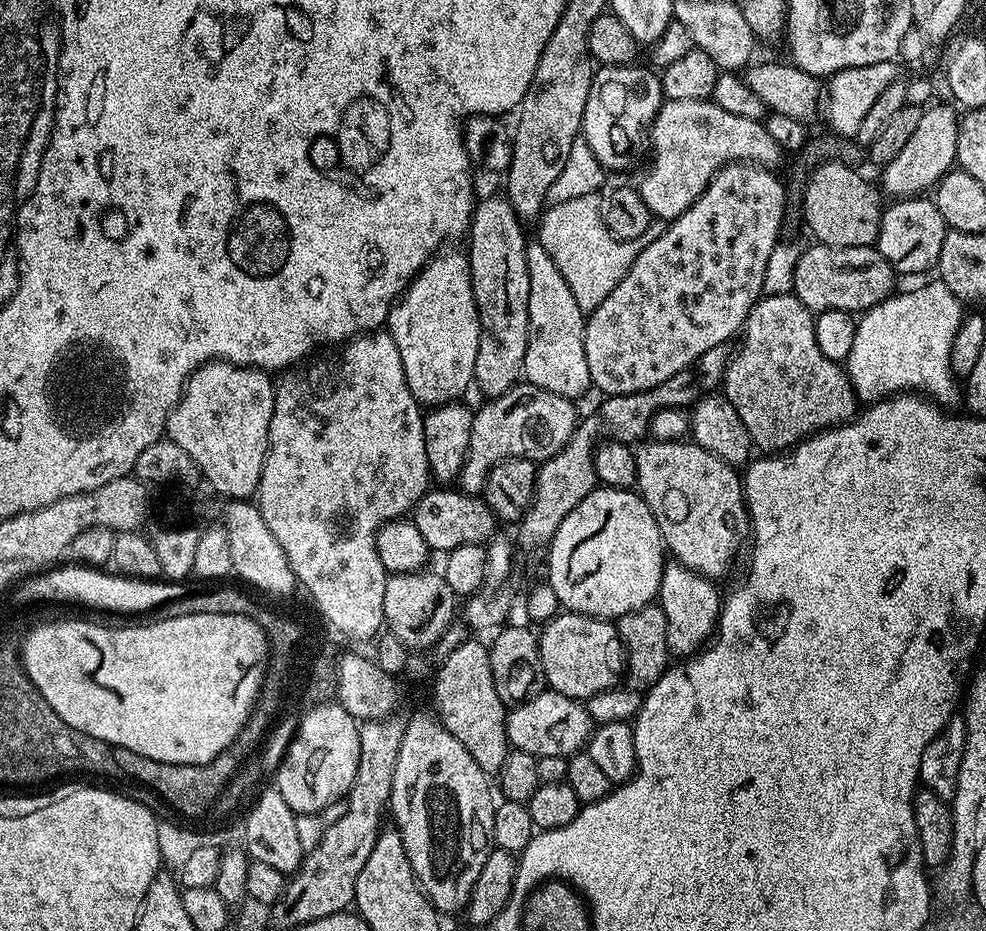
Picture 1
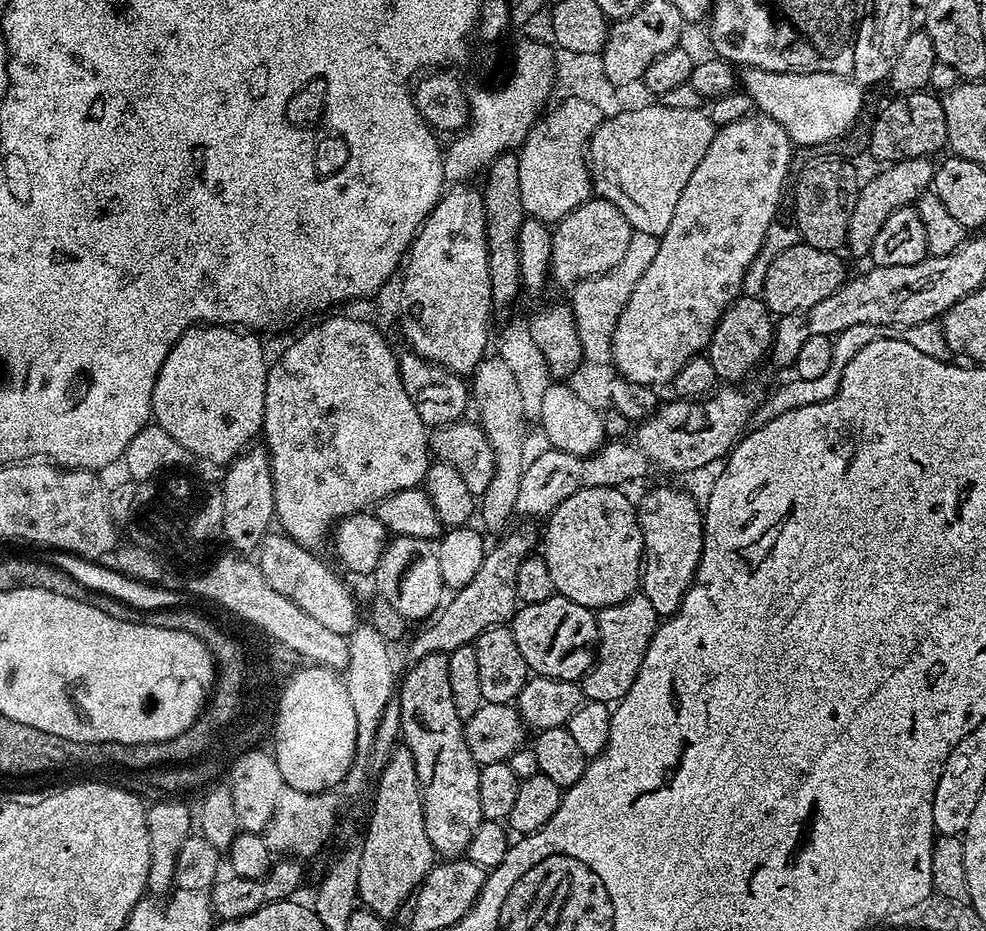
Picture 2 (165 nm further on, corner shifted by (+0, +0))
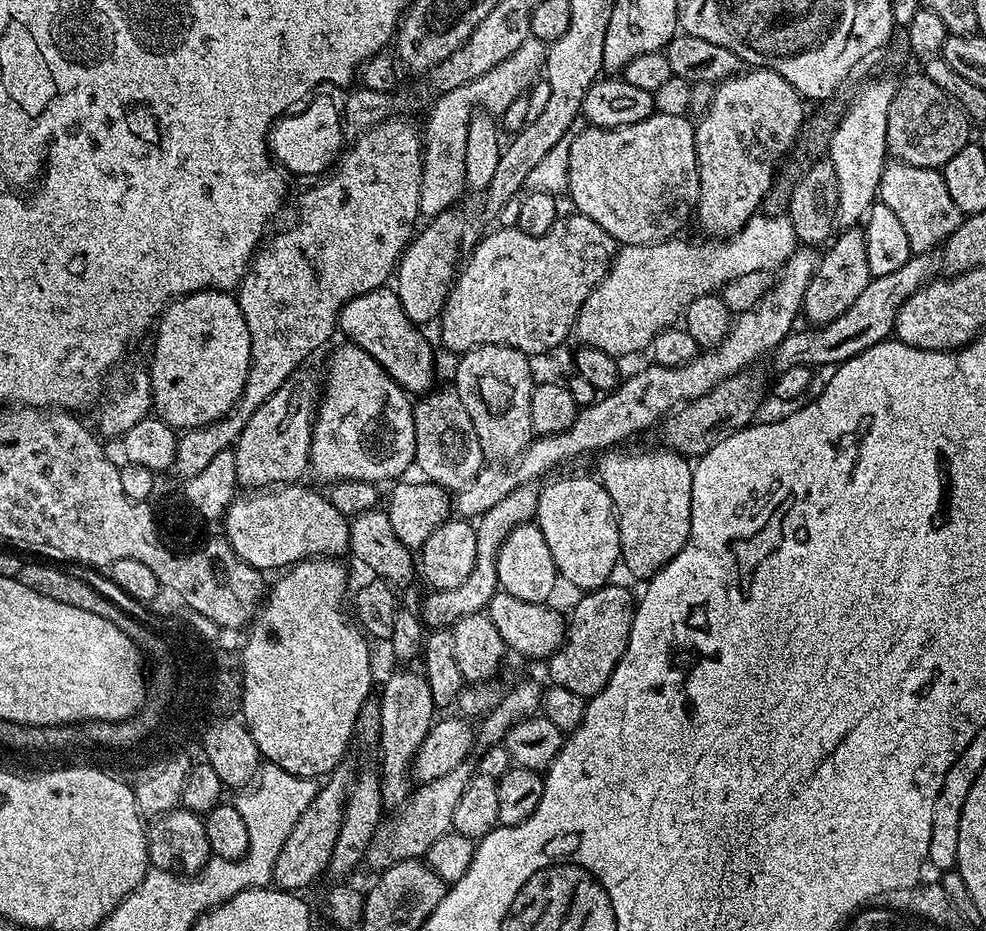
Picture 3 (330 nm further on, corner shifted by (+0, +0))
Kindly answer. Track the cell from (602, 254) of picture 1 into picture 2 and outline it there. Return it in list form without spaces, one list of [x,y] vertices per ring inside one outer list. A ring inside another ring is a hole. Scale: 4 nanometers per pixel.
[[[636,232],[622,258],[622,262],[618,262],[618,266],[614,266],[603,276],[580,280],[571,289],[570,307],[574,314],[574,322],[578,330],[578,342],[582,346],[585,361],[590,363],[609,363],[611,361],[614,312],[608,309],[608,304],[622,306],[626,303],[638,282],[638,278],[642,278],[646,266],[650,266],[650,262],[654,262],[654,256],[658,254],[659,245],[660,241],[657,237]]]

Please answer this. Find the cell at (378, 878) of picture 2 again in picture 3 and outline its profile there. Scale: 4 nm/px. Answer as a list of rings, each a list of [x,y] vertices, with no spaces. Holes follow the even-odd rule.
[[[404,666],[384,684],[384,690],[378,697],[380,706],[380,738],[378,749],[384,757],[380,760],[378,775],[380,793],[384,807],[396,810],[412,794],[414,789],[413,760],[422,746],[423,739],[432,728],[438,709],[432,701],[432,687],[423,671],[411,672],[411,667]],[[436,714],[436,715],[434,715]],[[434,715],[434,716],[432,716]]]

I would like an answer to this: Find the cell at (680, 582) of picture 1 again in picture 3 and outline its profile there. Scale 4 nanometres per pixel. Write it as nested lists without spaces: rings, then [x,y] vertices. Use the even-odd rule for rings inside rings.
[[[644,448],[641,452],[620,452],[624,450],[608,450],[599,457],[600,472],[598,479],[603,484],[606,494],[610,494],[612,505],[616,511],[618,534],[620,535],[620,559],[623,567],[628,567],[632,576],[637,576],[640,582],[652,579],[658,570],[686,546],[690,538],[690,494],[692,493],[693,465],[679,452],[670,448]]]

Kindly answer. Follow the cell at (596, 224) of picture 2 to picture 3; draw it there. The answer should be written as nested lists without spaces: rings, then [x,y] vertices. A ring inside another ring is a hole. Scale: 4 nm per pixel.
[[[561,215],[541,236],[526,234],[517,227],[500,226],[496,228],[497,232],[477,239],[438,317],[440,340],[450,351],[463,354],[478,345],[508,345],[532,357],[548,353],[568,340],[566,338],[573,333],[581,306],[597,285],[607,279],[618,251],[617,240],[606,234],[594,218],[571,215]]]

